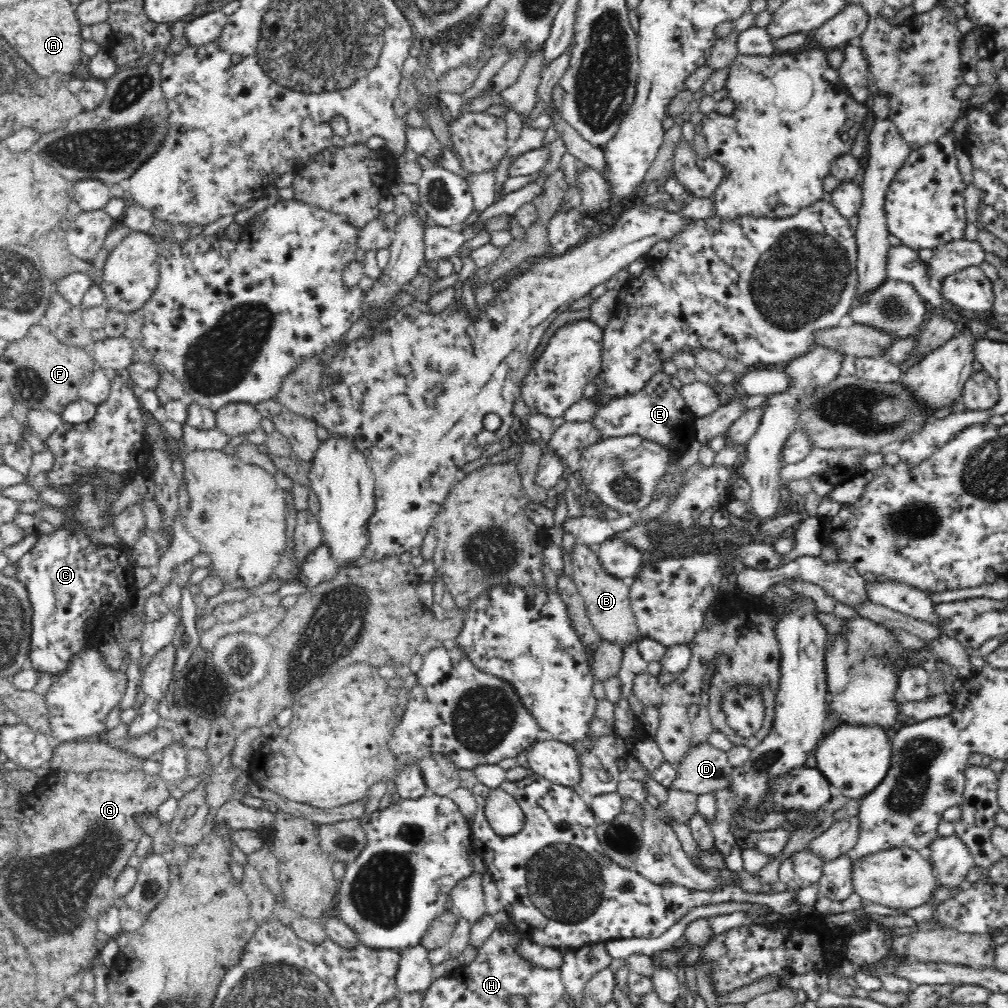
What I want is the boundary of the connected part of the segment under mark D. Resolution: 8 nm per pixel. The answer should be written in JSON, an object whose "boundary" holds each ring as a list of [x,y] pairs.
{"boundary":[[[707,742],[698,744],[690,748],[679,764],[672,788],[695,795],[713,793],[727,788],[732,769],[726,752]]]}

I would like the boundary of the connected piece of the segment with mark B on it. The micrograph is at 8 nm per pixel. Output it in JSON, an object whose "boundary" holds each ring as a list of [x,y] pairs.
{"boundary":[[[579,541],[574,544],[569,554],[570,568],[572,568],[571,577],[584,599],[587,616],[602,640],[606,639],[618,643],[623,648],[634,636],[637,635],[641,639],[629,601],[630,584],[629,581],[616,578],[606,571],[602,567],[600,559],[596,557],[595,549],[595,546],[584,545]]]}

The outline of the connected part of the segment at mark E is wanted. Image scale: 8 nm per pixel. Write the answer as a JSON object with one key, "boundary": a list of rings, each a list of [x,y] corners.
{"boundary":[[[662,369],[656,370],[646,381],[646,386],[640,388],[638,392],[632,392],[626,396],[614,396],[602,408],[597,408],[592,418],[589,420],[594,428],[599,432],[601,438],[630,436],[632,434],[640,436],[644,440],[655,442],[664,450],[668,451],[668,472],[664,478],[660,479],[655,486],[652,499],[668,498],[672,500],[678,496],[680,488],[686,484],[685,472],[679,464],[681,456],[684,454],[692,442],[696,441],[696,429],[694,429],[697,415],[686,406],[681,392],[670,382],[670,376]]]}

